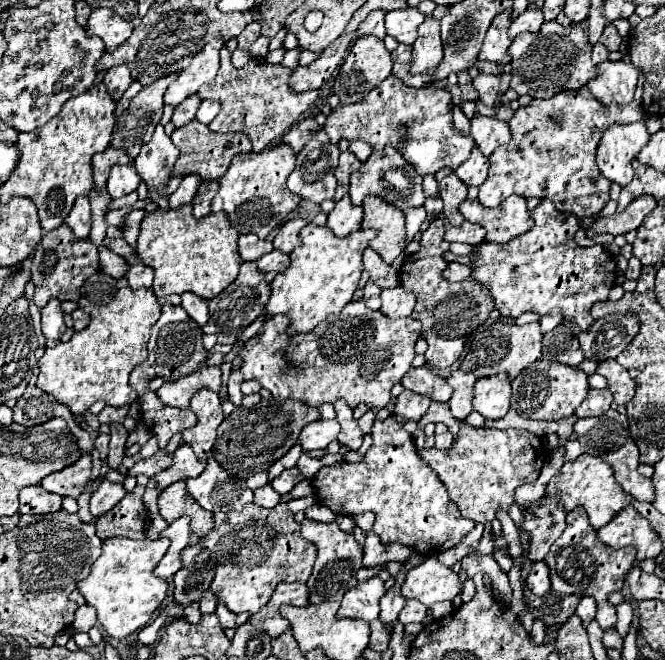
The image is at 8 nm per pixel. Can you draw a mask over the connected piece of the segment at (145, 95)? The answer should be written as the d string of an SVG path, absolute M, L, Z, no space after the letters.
M177 73L161 77L137 93L129 107L117 117L109 143L111 149L123 149L131 159L139 155L139 149L151 139L151 133L163 115L163 93L175 77Z

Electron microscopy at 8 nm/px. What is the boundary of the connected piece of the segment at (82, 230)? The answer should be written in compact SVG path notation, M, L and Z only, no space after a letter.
M79 197L71 209L71 213L65 217L65 225L69 225L77 239L87 239L91 229L91 205L87 197Z

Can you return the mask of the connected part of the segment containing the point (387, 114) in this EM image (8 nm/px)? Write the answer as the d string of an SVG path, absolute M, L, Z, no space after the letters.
M389 75L363 101L335 107L323 129L331 143L337 143L339 139L363 139L373 147L373 151L381 151L385 145L391 145L399 149L399 153L415 167L415 171L429 175L437 173L441 167L457 169L469 157L469 153L463 153L469 145L467 139L453 129L451 109L453 103L449 91L437 89L433 85L415 89Z

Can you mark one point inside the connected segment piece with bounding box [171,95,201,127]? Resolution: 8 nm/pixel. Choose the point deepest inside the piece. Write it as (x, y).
(184, 112)

